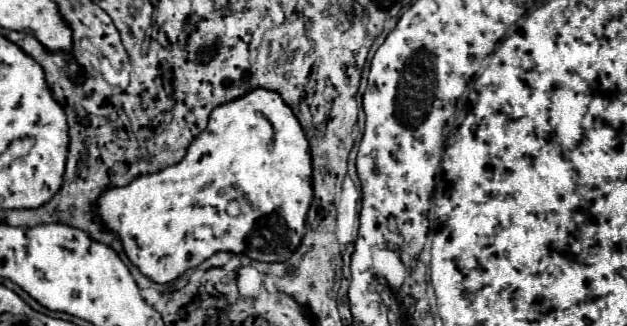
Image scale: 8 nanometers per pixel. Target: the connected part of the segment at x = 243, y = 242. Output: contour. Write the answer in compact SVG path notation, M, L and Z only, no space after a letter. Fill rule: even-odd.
M259 87L239 99L215 107L207 129L191 141L183 161L159 173L137 177L127 187L109 187L109 191L101 195L101 203L97 203L97 215L105 219L105 227L109 227L109 231L117 231L125 255L145 277L155 283L171 283L189 267L197 267L217 251L247 255L263 263L287 261L299 247L305 233L305 217L313 201L311 177L313 163L309 141L293 109L283 101L281 95L277 95L277 91ZM231 199L237 199L241 205L239 217L229 217L225 211Z

